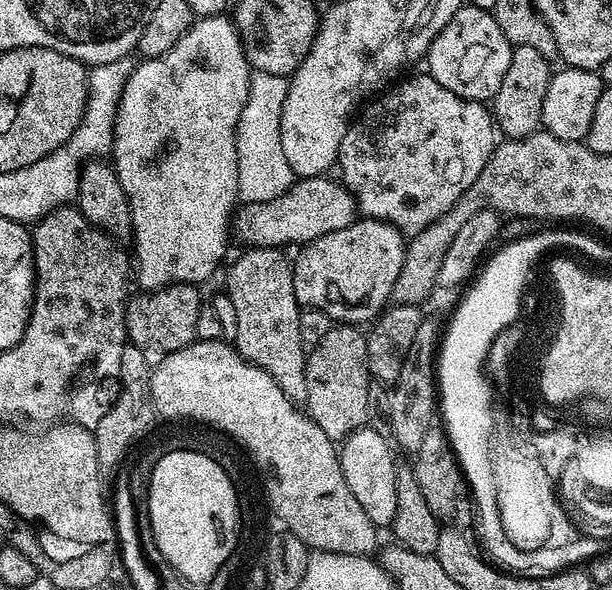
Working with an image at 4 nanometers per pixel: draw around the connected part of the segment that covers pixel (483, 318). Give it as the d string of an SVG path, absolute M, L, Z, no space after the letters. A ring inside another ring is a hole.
M544 231L496 248L496 253L490 254L491 262L487 266L484 264L470 282L471 290L456 307L451 326L448 329L446 326L442 334L441 348L437 353L437 397L441 402L441 421L444 421L442 424L468 486L479 483L479 469L485 471L483 467L487 464L493 469L491 389L487 386L485 362L499 333L520 320L521 306L517 299L520 299L519 285L523 285L523 269L527 269L527 261L531 261L543 245L555 245L555 241L575 241L575 245L583 245L583 236L579 231Z

